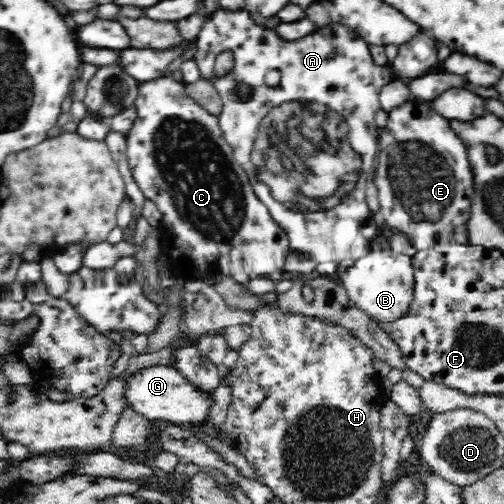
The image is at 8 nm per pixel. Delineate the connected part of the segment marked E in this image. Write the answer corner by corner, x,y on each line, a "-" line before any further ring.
410,100
391,110
385,127
380,130
382,132
378,136
378,142
382,152
378,154
380,164
374,184
380,202
379,212
385,218
385,223
407,236
410,252
432,248
438,242
468,244
466,222
470,220
476,182
466,145
454,132
450,121
430,108
430,102

